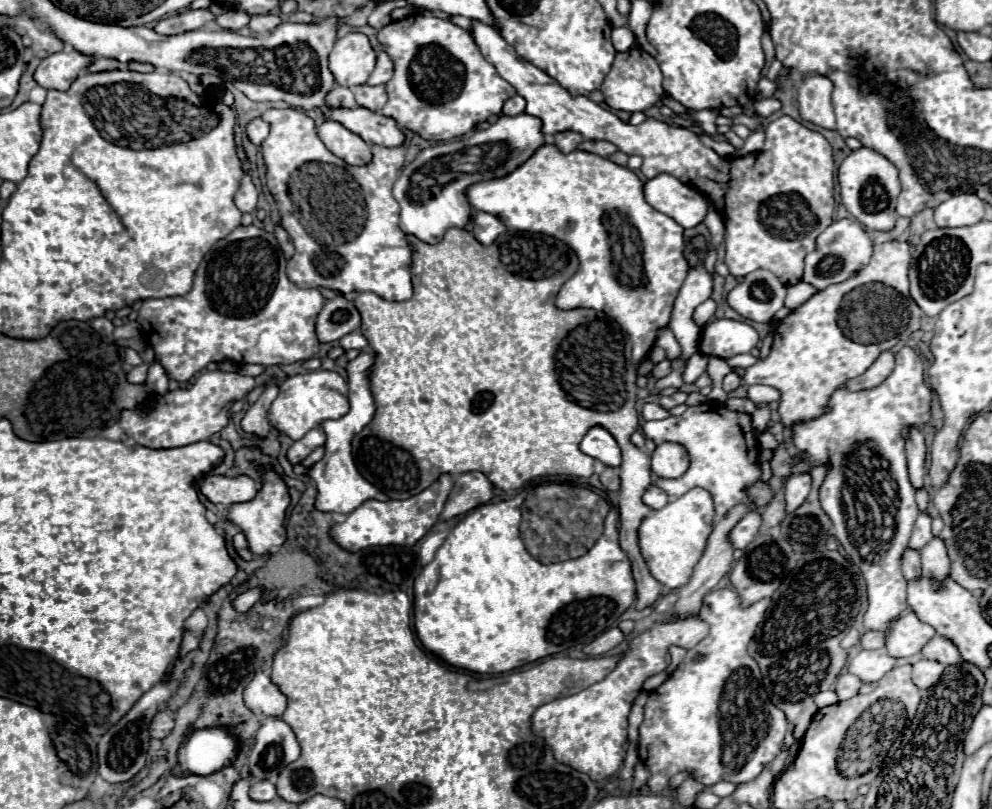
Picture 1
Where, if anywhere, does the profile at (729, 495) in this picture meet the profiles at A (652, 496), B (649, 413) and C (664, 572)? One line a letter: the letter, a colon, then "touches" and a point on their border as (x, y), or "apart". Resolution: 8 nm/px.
A: touches (662, 490)
B: touches (657, 419)
C: touches (701, 488)

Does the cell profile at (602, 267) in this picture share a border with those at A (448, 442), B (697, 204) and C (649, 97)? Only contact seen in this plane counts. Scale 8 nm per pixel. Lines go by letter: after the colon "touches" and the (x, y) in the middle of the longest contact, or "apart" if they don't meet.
A: touches (569, 278)
B: touches (659, 210)
C: apart

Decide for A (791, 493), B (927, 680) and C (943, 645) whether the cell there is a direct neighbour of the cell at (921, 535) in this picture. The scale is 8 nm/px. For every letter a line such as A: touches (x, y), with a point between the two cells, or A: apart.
A: apart
B: apart
C: apart

